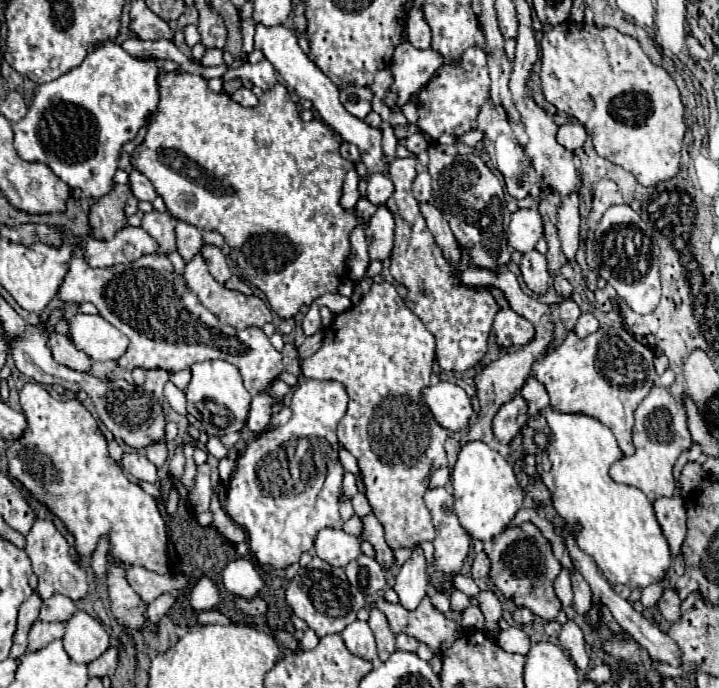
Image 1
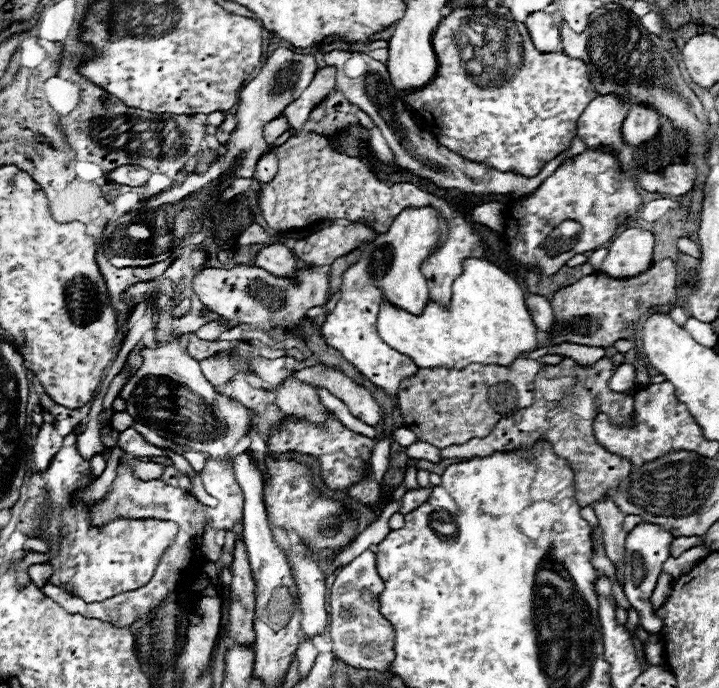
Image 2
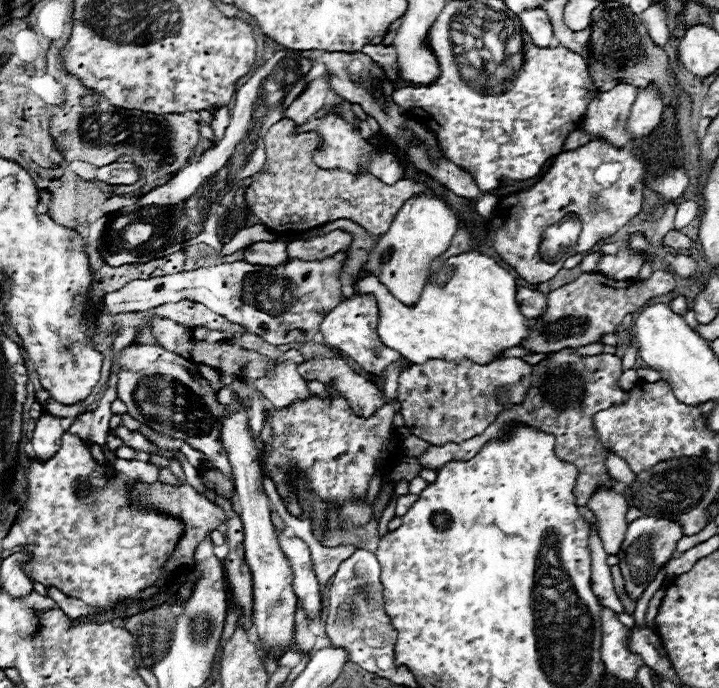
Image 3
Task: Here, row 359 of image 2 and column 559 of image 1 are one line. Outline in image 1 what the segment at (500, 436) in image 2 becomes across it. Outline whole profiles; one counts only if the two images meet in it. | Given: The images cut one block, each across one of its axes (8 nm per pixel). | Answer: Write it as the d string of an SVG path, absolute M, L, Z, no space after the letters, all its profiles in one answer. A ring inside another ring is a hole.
M524 522L516 528L506 528L492 542L492 550L488 554L492 568L490 578L494 586L504 594L504 598L512 600L518 608L528 608L532 614L554 620L560 612L560 600L554 596L552 582L560 572L560 562L552 556L550 542L540 534L540 530L532 522Z

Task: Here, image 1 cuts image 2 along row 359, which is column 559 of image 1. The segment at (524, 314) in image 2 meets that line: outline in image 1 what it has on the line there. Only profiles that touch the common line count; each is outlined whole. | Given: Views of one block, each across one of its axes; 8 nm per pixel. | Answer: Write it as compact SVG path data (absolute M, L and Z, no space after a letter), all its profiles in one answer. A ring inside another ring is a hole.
M552 406L542 408L540 416L548 422L550 434L536 430L538 446L536 472L550 490L552 506L574 536L576 546L588 554L610 584L628 584L628 588L646 588L670 570L670 548L656 522L652 504L644 492L634 486L616 484L608 476L612 462L622 458L622 452L610 428L586 414L556 412ZM548 452L552 468L544 472L542 456ZM580 524L578 530L572 530Z

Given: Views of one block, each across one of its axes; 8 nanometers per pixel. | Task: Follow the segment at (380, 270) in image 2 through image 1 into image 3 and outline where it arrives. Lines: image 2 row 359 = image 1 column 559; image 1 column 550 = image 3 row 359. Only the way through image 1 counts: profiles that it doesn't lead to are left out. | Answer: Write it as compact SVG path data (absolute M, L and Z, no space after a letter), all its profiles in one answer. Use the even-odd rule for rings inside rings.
M352 294L350 298L344 298L328 316L324 316L320 324L320 332L324 336L324 342L328 346L334 346L336 350L342 350L350 360L354 360L364 372L372 376L380 376L386 366L392 362L402 362L402 370L410 366L410 362L398 354L396 350L384 346L377 334L378 302L374 294Z

